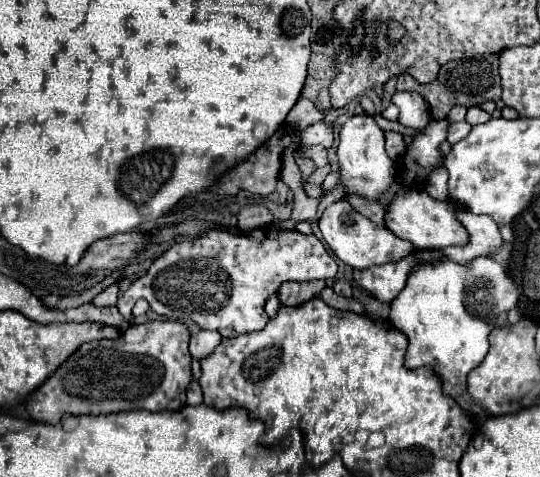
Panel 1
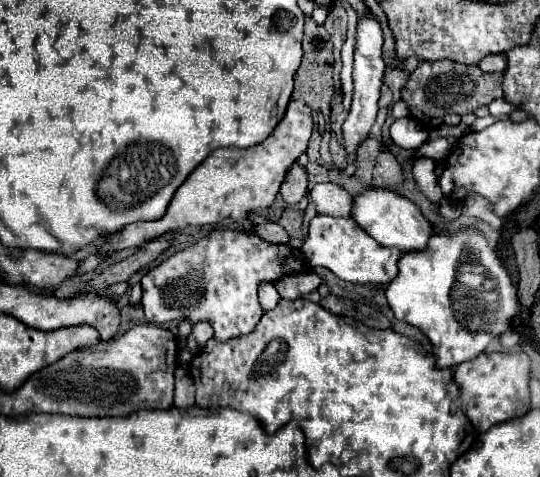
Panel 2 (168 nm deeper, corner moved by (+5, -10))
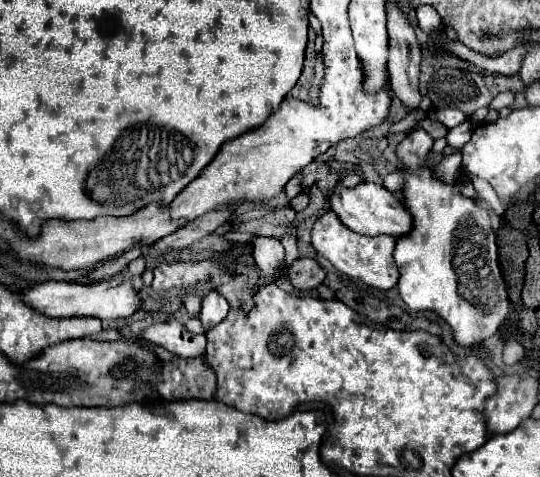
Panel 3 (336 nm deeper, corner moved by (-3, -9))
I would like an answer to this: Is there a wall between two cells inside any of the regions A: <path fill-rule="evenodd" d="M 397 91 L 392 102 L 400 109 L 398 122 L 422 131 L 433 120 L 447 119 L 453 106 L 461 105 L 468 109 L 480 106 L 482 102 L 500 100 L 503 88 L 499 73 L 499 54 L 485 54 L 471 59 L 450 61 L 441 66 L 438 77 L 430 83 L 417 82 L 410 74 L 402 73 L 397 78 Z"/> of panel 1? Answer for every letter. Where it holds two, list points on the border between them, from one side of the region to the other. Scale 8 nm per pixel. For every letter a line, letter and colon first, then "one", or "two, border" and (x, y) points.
A: two, border (397, 91), (416, 92), (427, 104), (429, 114), (433, 119)

